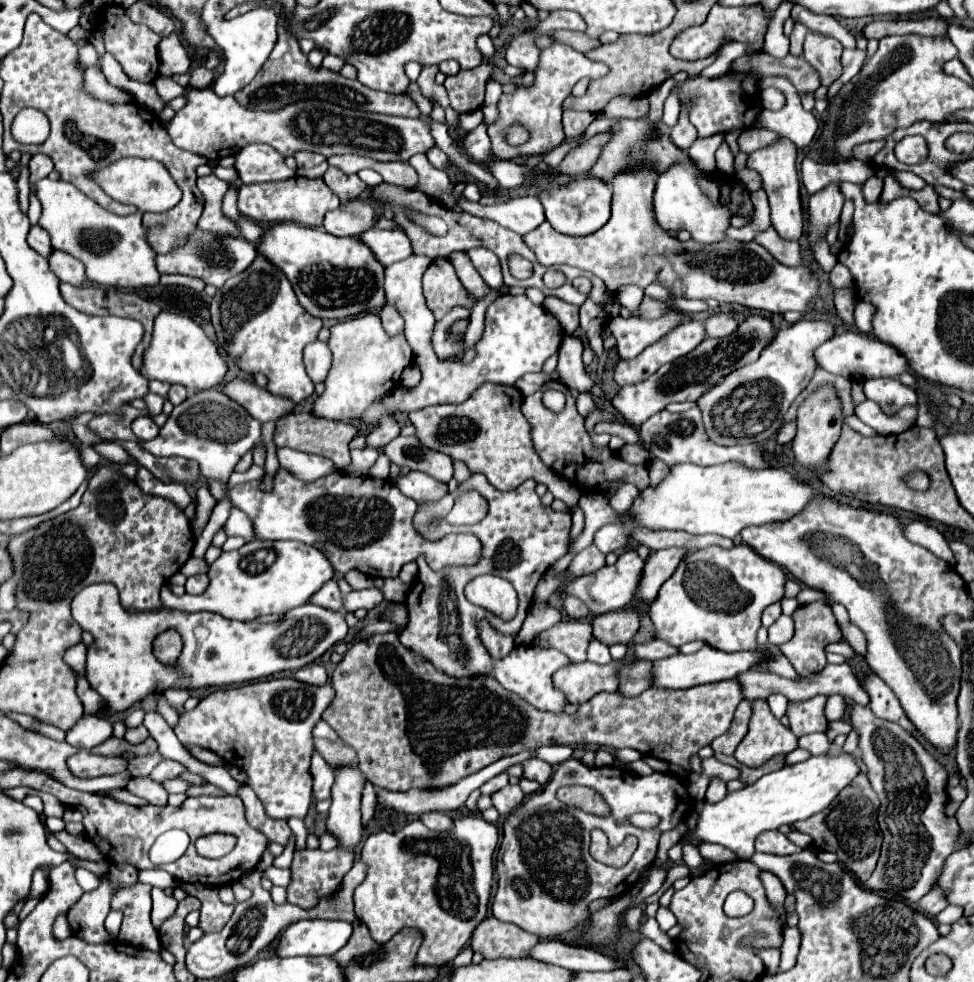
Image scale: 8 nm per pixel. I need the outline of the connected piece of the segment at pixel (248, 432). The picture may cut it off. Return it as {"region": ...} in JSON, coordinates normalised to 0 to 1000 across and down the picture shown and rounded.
{"region":[[[217,395],[213,399],[200,399],[190,409],[180,413],[171,432],[165,436],[165,442],[155,450],[147,450],[145,454],[159,464],[188,464],[202,468],[213,489],[233,493],[241,473],[266,450],[266,446],[268,432],[225,395]]]}

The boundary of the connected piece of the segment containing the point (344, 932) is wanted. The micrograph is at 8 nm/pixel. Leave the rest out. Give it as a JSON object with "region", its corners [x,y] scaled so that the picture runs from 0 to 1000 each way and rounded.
{"region":[[[307,937],[286,953],[286,974],[340,974],[360,955],[362,943],[352,937]]]}

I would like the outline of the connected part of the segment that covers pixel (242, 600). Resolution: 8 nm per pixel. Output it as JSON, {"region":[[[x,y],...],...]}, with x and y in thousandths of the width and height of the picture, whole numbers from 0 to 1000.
{"region":[[[260,550],[239,562],[229,562],[215,578],[217,595],[206,607],[178,609],[176,601],[167,597],[165,613],[171,621],[204,623],[217,621],[237,631],[262,631],[272,625],[293,625],[305,617],[311,617],[334,593],[344,587],[338,568],[321,556],[311,552],[280,552]]]}

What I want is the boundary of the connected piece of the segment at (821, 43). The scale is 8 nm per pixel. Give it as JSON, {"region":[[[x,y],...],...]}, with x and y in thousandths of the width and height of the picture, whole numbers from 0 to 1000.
{"region":[[[832,32],[828,35],[823,57],[841,73],[843,87],[853,88],[866,75],[863,53],[866,47],[861,41],[847,37],[836,39]]]}

